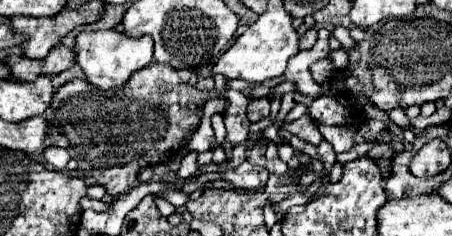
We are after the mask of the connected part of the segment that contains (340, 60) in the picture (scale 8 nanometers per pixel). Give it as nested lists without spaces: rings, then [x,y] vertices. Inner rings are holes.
[[[338,49],[338,51],[328,51],[326,59],[330,59],[334,63],[336,69],[346,69],[348,65],[348,53],[344,49]]]

